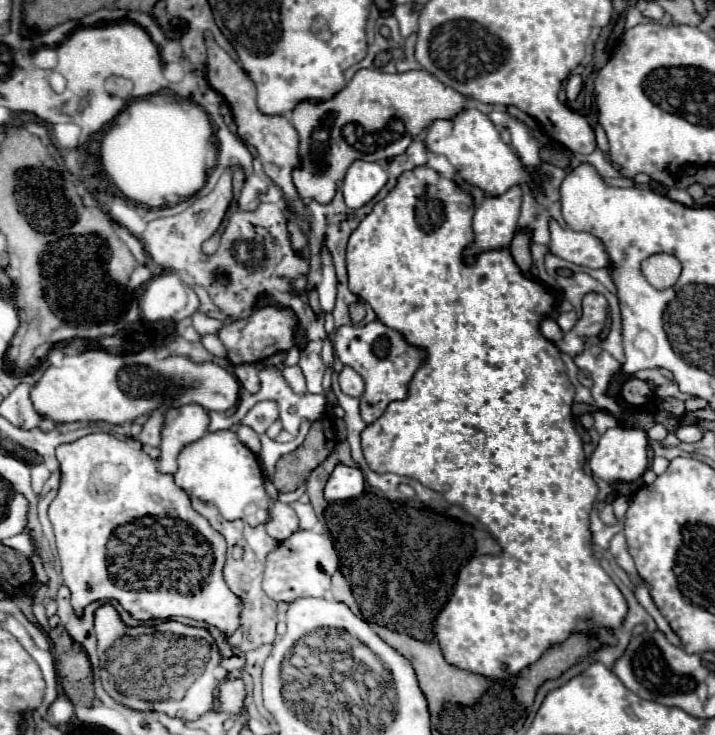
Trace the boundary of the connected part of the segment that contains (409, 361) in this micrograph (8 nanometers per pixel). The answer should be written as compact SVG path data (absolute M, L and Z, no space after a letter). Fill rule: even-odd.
M380 320L364 326L340 326L334 334L334 352L344 366L354 368L364 378L366 390L360 396L360 414L376 418L384 414L390 402L406 398L408 384L426 358L426 350L412 346L400 332L384 326Z

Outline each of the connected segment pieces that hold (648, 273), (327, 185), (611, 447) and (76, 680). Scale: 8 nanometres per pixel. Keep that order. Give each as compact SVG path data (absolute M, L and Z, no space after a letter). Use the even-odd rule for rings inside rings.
M652 254L642 262L640 270L654 288L666 290L678 280L682 266L679 260L670 254Z
M368 68L368 70L358 70L354 78L348 82L348 86L338 92L332 100L326 100L322 104L312 104L312 102L302 102L298 104L292 114L290 122L300 134L300 160L304 162L304 168L294 170L294 186L304 200L318 200L320 204L328 204L334 198L336 192L336 182L344 178L348 166L354 160L368 160L368 162L378 162L378 160L390 160L398 154L404 154L410 142L424 130L428 128L434 120L446 120L454 118L454 114L460 114L466 108L466 96L458 94L454 88L442 84L438 78L428 74L426 70L412 70L404 74L386 74L380 72L378 68ZM390 122L400 122L404 126L404 132L390 130Z
M616 426L612 430L606 430L600 436L600 442L590 456L592 474L596 478L608 480L608 482L618 482L618 480L634 482L648 470L648 466L650 466L650 462L648 462L648 438L646 438L646 432L640 428Z
M62 626L48 632L54 652L58 670L62 672L64 692L74 706L94 706L96 694L92 686L92 668L88 662L86 652L80 644L76 644Z

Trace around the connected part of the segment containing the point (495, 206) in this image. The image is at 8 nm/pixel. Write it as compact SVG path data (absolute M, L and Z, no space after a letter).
M514 186L498 198L484 198L484 202L476 208L472 220L474 240L462 252L466 266L474 264L478 254L482 252L510 246L516 230L516 220L520 214L522 194L522 188Z

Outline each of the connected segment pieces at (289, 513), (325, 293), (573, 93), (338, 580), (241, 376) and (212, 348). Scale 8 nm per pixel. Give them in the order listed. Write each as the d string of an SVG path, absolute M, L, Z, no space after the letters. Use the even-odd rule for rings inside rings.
M274 500L272 502L272 510L270 510L270 522L266 524L266 532L276 542L284 542L296 530L298 530L298 516L296 516L296 512L288 504L284 504L280 500Z
M322 246L318 258L322 264L322 284L318 286L318 296L320 296L322 312L326 316L326 324L332 328L332 310L336 300L336 274L334 274L334 264L330 262L330 250L326 250L326 246Z
M572 74L568 78L568 84L566 84L566 96L568 96L568 100L570 102L576 100L576 96L580 94L580 90L582 90L582 78L578 74Z
M336 572L334 578L332 578L332 594L334 594L334 600L346 604L352 612L356 612L356 602L354 602L354 598L352 598L350 586L348 586L348 582L342 578L340 572Z
M240 364L234 368L234 374L242 386L244 392L248 394L256 394L258 386L260 386L260 378L258 378L258 368L256 364Z
M204 336L204 338L202 338L202 344L204 344L204 348L206 348L210 354L214 354L214 356L218 356L218 358L226 358L224 344L220 342L218 336Z

